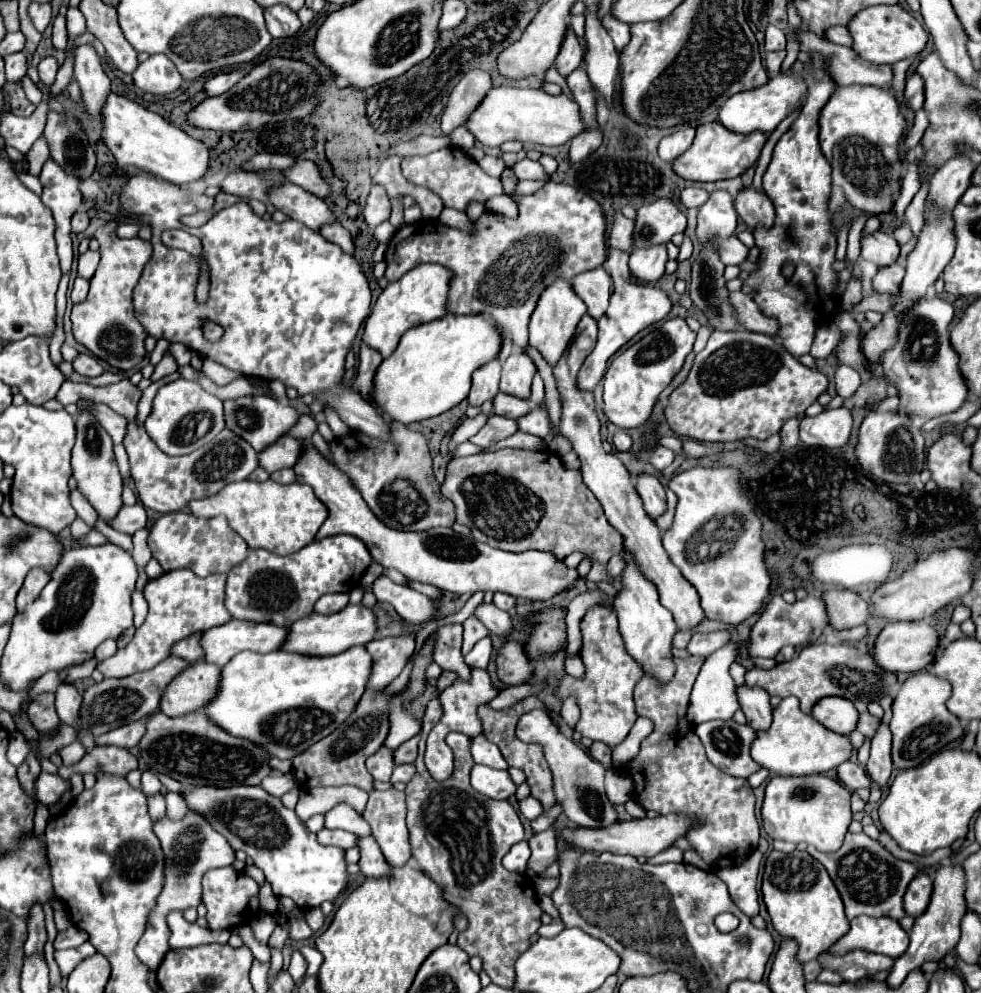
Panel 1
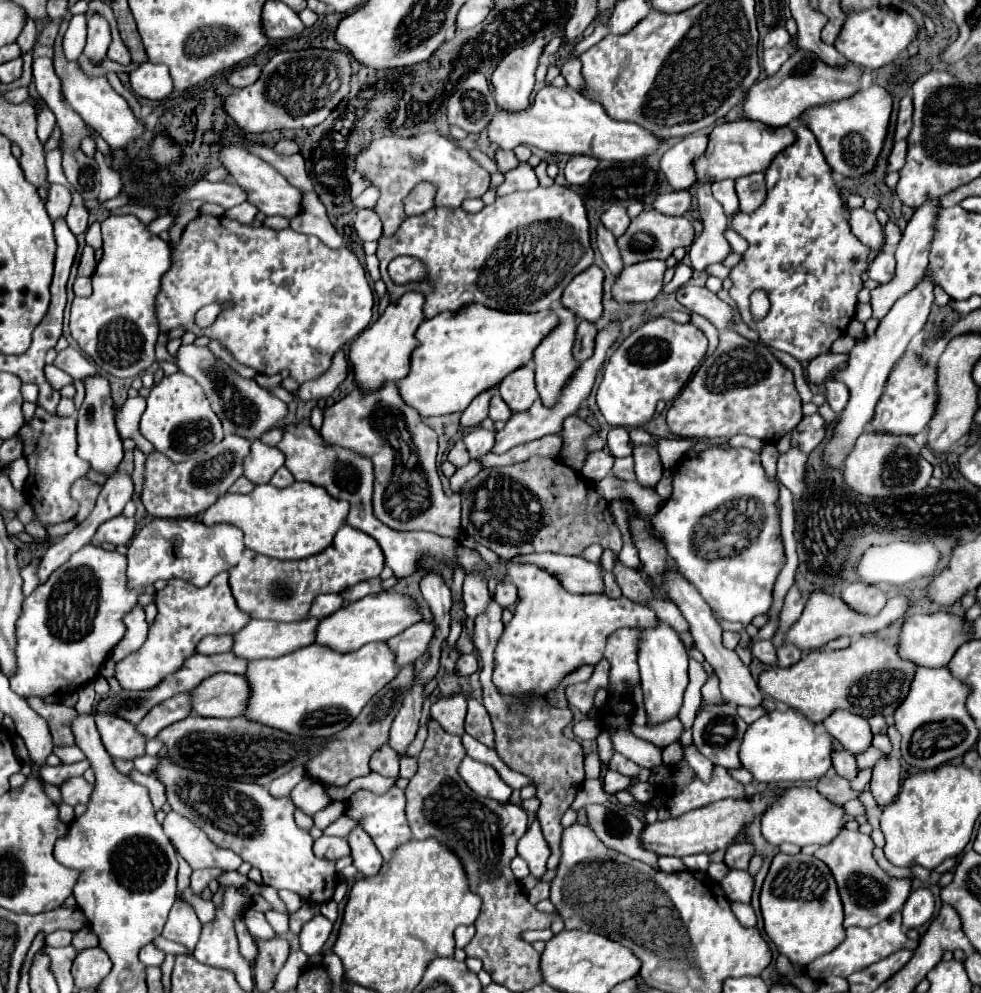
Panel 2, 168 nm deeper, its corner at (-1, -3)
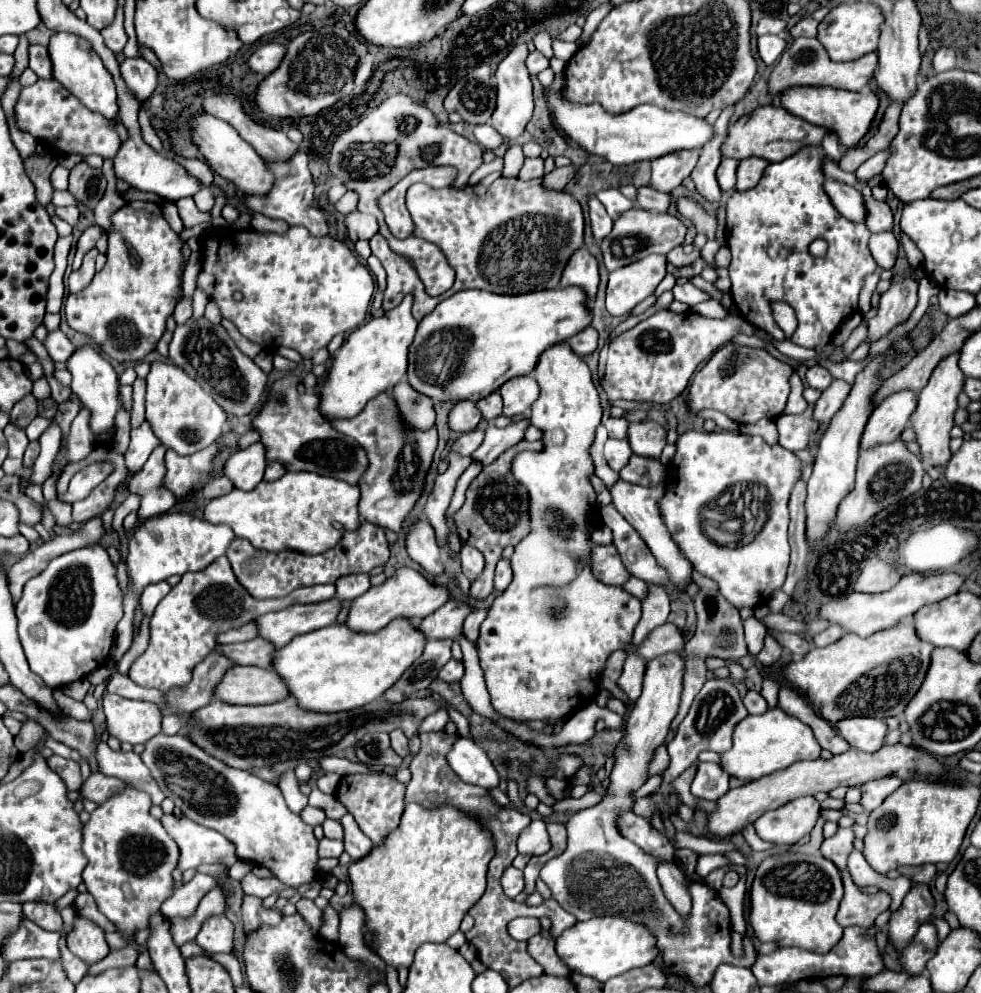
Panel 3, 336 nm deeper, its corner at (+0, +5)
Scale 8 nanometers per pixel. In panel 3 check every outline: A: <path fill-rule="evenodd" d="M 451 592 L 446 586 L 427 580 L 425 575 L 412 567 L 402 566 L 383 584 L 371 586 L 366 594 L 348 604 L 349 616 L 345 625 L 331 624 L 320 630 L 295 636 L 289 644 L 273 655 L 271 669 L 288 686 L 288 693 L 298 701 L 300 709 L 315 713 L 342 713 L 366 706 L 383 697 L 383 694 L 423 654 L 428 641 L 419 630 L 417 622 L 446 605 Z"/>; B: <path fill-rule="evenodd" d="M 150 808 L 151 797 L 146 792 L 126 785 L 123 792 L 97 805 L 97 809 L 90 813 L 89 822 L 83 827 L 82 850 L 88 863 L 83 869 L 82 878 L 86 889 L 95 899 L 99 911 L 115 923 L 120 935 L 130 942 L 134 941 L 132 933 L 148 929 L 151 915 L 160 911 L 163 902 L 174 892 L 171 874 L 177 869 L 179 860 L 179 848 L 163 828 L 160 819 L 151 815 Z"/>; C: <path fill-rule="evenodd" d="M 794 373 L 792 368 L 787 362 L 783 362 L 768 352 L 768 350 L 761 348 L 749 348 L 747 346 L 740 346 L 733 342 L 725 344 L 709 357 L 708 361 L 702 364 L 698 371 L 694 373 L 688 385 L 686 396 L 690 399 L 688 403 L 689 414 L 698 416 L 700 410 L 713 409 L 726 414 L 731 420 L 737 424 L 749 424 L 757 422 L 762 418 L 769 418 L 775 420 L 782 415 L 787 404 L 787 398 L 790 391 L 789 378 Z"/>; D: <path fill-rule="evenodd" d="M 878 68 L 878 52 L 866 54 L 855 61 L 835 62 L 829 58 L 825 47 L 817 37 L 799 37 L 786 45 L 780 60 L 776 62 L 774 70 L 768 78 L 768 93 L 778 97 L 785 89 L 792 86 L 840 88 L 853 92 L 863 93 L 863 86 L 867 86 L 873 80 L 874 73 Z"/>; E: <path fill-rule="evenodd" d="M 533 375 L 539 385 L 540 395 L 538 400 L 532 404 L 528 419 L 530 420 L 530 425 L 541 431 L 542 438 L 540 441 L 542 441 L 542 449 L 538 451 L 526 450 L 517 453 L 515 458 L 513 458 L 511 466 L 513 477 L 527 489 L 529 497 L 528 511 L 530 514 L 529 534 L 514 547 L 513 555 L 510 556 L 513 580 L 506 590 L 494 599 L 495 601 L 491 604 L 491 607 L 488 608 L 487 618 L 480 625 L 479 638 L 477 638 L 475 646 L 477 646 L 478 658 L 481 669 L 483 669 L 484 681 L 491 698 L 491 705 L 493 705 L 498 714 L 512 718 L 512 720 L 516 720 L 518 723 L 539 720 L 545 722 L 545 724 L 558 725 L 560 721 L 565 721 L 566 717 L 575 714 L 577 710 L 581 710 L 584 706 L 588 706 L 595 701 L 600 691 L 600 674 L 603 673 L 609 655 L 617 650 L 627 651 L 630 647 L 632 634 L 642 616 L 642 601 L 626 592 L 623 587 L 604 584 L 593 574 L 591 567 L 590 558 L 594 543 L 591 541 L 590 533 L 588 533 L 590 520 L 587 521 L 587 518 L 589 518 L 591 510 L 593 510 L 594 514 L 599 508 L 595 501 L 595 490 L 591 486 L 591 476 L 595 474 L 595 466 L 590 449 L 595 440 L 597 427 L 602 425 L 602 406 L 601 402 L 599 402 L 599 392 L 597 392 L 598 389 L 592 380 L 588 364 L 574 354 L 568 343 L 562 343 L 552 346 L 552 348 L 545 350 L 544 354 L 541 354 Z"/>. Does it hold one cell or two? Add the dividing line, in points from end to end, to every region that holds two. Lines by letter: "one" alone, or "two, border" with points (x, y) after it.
A: two, border (416, 622), (411, 618), (400, 616), (373, 632), (356, 631), (345, 624)
B: one
C: one
D: one
E: one

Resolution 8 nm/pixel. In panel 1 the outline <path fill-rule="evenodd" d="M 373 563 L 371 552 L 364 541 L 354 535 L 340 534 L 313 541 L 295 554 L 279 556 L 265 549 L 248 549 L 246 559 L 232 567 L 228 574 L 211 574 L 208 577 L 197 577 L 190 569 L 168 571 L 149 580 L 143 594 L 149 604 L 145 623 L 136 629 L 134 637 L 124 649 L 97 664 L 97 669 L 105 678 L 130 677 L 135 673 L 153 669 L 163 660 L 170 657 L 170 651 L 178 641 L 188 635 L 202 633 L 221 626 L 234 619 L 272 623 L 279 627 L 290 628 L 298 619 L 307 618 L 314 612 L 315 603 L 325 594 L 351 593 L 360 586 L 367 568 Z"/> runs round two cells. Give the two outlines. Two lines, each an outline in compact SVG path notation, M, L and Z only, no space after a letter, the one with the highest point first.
M348 534L313 541L297 553L286 556L274 555L261 548L248 549L246 559L228 572L225 607L234 619L290 628L295 621L314 612L319 597L349 594L359 587L371 563L373 557L365 542Z
M177 569L149 580L143 591L149 604L145 623L136 629L134 637L124 649L117 650L112 657L97 664L98 671L105 678L122 678L151 670L170 657L170 651L178 641L232 621L232 615L224 603L227 576L228 574L211 574L202 578L190 569Z

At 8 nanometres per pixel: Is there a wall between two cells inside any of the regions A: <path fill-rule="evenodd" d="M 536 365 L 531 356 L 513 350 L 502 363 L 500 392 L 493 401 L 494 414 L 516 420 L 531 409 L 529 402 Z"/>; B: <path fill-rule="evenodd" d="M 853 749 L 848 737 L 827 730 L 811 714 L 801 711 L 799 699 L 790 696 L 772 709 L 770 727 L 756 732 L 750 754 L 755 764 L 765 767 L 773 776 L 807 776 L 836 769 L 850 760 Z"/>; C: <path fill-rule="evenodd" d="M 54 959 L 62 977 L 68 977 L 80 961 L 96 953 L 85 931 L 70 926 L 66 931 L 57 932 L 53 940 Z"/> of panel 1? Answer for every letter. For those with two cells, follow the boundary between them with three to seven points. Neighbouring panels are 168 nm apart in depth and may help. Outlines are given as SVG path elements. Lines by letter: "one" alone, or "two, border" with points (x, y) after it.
A: two, border (500, 392), (506, 392), (528, 401)
B: one
C: two, border (88, 940), (77, 946), (55, 950)

